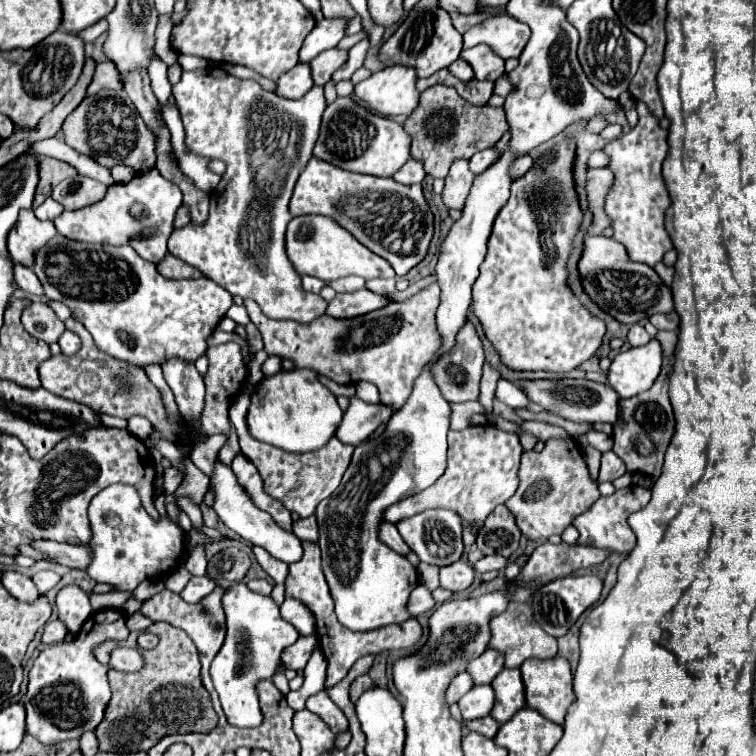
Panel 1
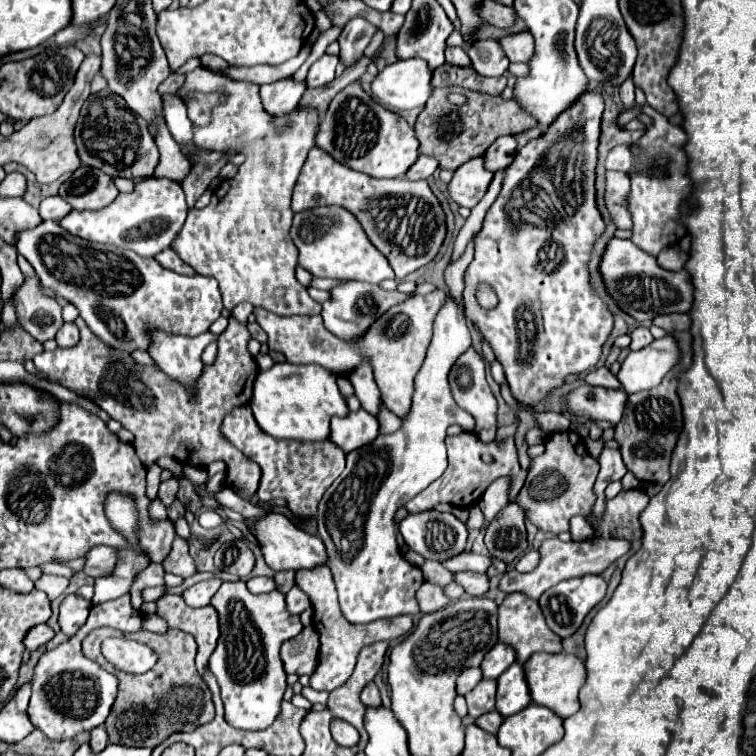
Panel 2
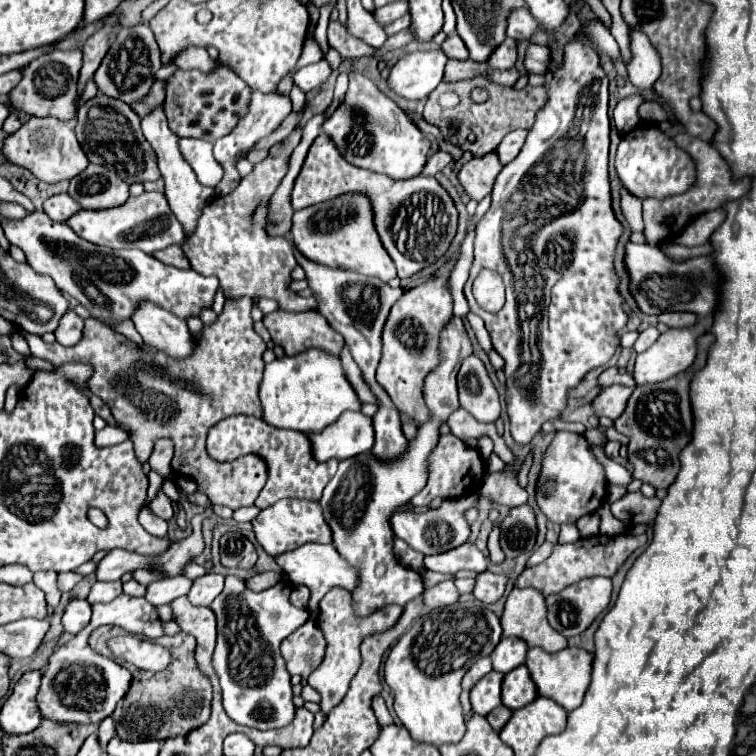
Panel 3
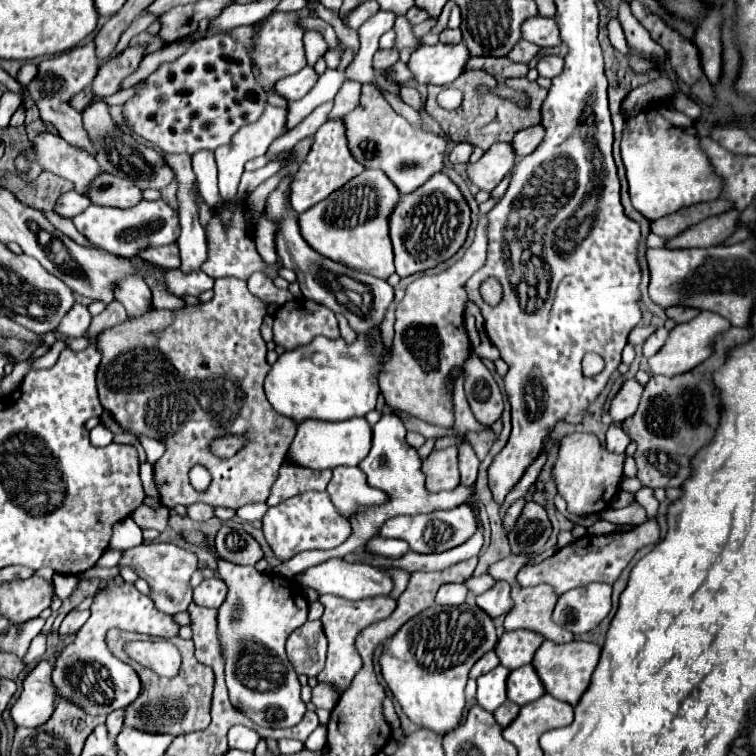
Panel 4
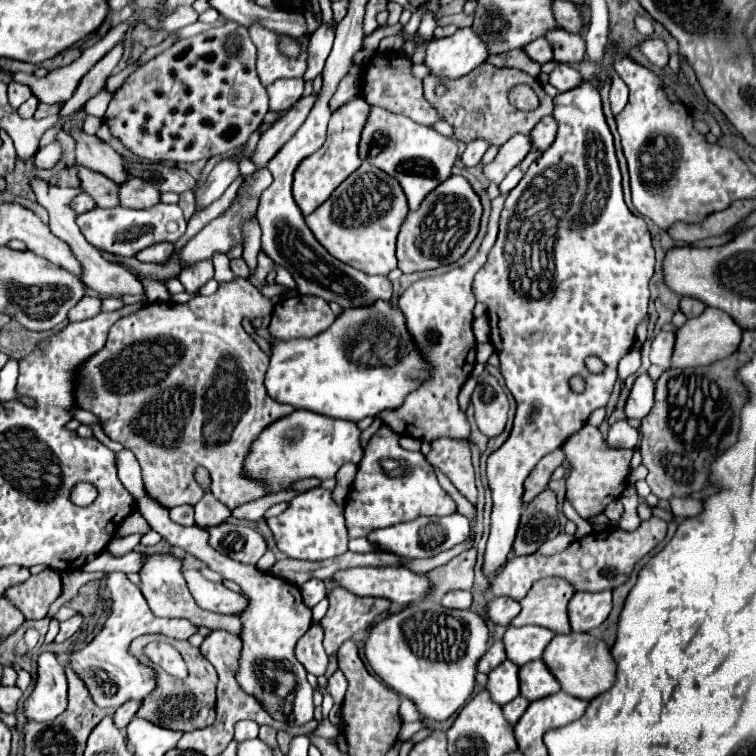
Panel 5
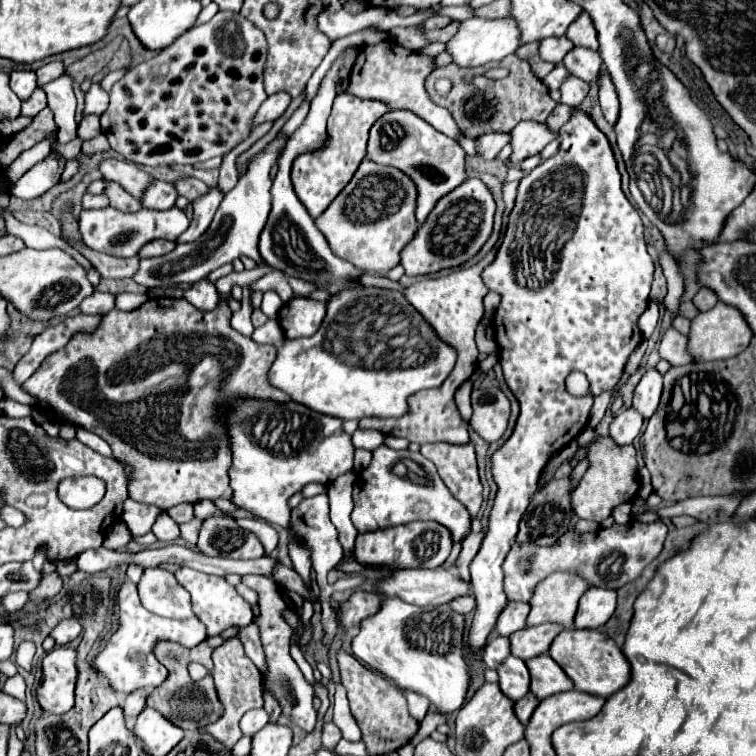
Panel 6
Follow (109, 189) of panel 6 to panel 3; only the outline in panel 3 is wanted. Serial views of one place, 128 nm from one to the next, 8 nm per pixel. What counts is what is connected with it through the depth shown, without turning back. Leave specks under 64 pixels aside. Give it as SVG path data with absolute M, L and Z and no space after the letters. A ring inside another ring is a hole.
M54 116L30 118L26 124L22 124L18 132L6 136L2 144L2 156L12 164L30 170L42 182L70 180L72 176L76 176L80 170L88 166L88 158L84 156L76 140L74 128L76 128L76 116L70 120L60 120Z

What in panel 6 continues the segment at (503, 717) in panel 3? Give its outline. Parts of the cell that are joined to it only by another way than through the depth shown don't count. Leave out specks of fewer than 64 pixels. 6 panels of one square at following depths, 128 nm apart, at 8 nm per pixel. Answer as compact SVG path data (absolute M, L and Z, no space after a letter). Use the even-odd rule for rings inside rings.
M528 692L524 698L514 702L514 714L518 716L518 720L522 724L528 724L528 720L530 720L530 716L532 716L536 706L538 706L538 698L532 696L532 692Z

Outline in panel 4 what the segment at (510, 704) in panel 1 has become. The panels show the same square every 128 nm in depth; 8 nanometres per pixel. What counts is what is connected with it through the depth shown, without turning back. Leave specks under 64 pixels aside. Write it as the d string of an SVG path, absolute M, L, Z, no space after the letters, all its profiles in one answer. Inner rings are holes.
M528 664L518 670L512 670L508 676L508 700L526 706L528 702L538 700L544 694L544 686L536 674L536 670Z

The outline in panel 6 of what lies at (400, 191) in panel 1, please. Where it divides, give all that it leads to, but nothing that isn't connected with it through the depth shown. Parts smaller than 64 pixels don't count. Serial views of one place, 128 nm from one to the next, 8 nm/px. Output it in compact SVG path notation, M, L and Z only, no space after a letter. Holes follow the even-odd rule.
M352 94L336 96L332 114L328 118L328 142L324 144L324 148L316 152L302 154L292 164L294 192L312 218L320 216L328 208L328 204L338 196L338 192L348 184L348 180L354 176L356 168L366 156L368 130L386 112L388 106L378 100L362 100ZM468 178L464 180L464 184L442 196L424 220L424 224L418 226L416 236L400 252L400 264L404 266L406 276L432 274L444 268L460 266L470 260L492 232L494 208L496 204L492 200L492 194L478 178Z

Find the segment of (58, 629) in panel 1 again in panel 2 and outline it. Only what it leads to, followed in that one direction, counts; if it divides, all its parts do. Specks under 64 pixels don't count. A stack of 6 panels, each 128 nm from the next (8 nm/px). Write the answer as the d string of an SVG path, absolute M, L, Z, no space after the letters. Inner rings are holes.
M38 624L38 626L34 626L34 628L28 632L24 644L26 644L28 650L36 650L38 646L44 646L48 640L52 640L54 634L56 634L56 632L54 632L48 624Z

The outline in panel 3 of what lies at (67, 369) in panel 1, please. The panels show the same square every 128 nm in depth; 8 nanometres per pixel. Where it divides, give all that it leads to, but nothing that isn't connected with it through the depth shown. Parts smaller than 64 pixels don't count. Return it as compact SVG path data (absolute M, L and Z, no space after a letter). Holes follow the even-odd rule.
M234 300L224 304L224 312L218 316L218 322L214 326L204 328L204 338L196 342L196 352L188 360L168 360L164 354L154 352L154 348L138 348L130 340L126 340L122 334L116 330L108 328L106 324L98 320L84 320L84 330L82 330L82 340L76 346L62 346L58 342L46 344L40 336L28 336L26 332L24 338L32 350L32 356L50 362L54 368L60 368L64 362L86 362L92 366L94 374L88 380L88 388L100 396L116 422L128 426L130 440L136 450L136 458L140 464L146 464L152 450L154 442L158 438L170 438L174 442L174 460L172 460L172 470L178 476L188 476L198 482L200 492L204 492L212 504L222 504L232 510L242 508L242 506L252 506L254 500L258 498L260 490L266 484L266 468L264 462L258 460L258 456L240 456L232 462L216 462L214 458L208 456L206 452L206 434L208 428L214 426L218 420L224 416L232 414L252 414L260 418L260 400L258 400L258 384L262 380L262 370L264 370L264 360L262 352L266 350L264 340L254 332L250 310L254 302L252 300Z

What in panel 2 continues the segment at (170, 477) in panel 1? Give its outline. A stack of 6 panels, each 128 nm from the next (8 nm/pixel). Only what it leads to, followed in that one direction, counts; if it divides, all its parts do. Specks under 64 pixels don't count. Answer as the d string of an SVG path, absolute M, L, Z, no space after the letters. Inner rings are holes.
M172 476L172 478L168 478L168 480L164 480L160 484L158 496L164 502L164 506L170 506L174 502L174 498L176 498L176 492L178 492L178 480Z

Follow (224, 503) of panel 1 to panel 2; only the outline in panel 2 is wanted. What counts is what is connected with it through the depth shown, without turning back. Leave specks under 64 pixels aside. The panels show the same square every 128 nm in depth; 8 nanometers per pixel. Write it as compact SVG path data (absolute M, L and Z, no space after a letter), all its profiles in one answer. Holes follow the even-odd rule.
M268 512L266 516L258 518L256 526L252 528L252 534L262 548L266 564L272 570L300 570L300 568L312 568L320 562L326 562L326 552L324 552L322 540L318 536L310 536L310 534L302 532L282 514Z

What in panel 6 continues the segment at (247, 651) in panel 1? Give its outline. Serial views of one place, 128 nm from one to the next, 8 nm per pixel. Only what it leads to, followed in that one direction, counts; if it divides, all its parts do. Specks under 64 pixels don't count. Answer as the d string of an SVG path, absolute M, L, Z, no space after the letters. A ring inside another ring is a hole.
M160 512L154 526L152 526L152 532L156 534L158 540L162 542L174 542L176 538L180 538L180 526L166 514L166 512ZM248 574L248 576L242 576L242 584L246 584L248 588L258 592L258 616L254 616L254 624L260 630L260 640L262 640L264 658L266 658L266 670L262 674L262 686L268 688L268 692L272 692L272 696L276 698L276 702L282 708L282 714L290 716L292 724L300 726L304 732L312 732L314 726L316 726L316 710L312 706L314 688L304 678L304 674L300 672L294 658L290 656L290 640L294 636L294 628L284 618L284 610L288 610L288 604L284 600L284 592L268 576Z

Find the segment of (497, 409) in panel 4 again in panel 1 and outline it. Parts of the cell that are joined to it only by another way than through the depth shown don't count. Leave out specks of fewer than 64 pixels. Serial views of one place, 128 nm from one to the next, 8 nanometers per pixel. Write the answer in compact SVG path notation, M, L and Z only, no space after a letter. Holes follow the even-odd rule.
M470 320L462 326L462 330L456 334L456 344L452 350L444 352L430 368L430 374L434 376L434 382L438 384L442 396L450 402L466 402L476 400L480 392L480 378L482 378L482 366L484 366L484 348L482 340L476 334L476 328Z

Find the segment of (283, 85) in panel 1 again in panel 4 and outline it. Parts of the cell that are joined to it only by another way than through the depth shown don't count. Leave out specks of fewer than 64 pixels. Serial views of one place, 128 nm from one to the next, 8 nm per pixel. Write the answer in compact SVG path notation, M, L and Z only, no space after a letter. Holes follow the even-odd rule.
M266 104L262 116L254 122L254 124L246 124L244 128L240 128L234 136L230 144L224 144L220 148L214 150L216 156L216 164L218 164L218 188L220 188L220 196L224 202L230 202L236 198L238 192L238 184L240 184L240 176L244 172L244 164L256 156L264 156L268 146L280 138L282 134L288 132L286 128L286 118L288 118L288 110L286 108L276 108Z

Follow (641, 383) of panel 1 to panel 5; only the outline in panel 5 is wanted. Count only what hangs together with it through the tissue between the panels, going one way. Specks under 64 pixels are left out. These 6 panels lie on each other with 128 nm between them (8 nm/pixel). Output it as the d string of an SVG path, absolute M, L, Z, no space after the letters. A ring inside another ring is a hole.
M706 308L700 316L690 318L682 328L676 330L676 344L670 358L670 368L696 368L708 366L728 354L732 354L742 338L742 328L732 322L726 312L718 308Z

